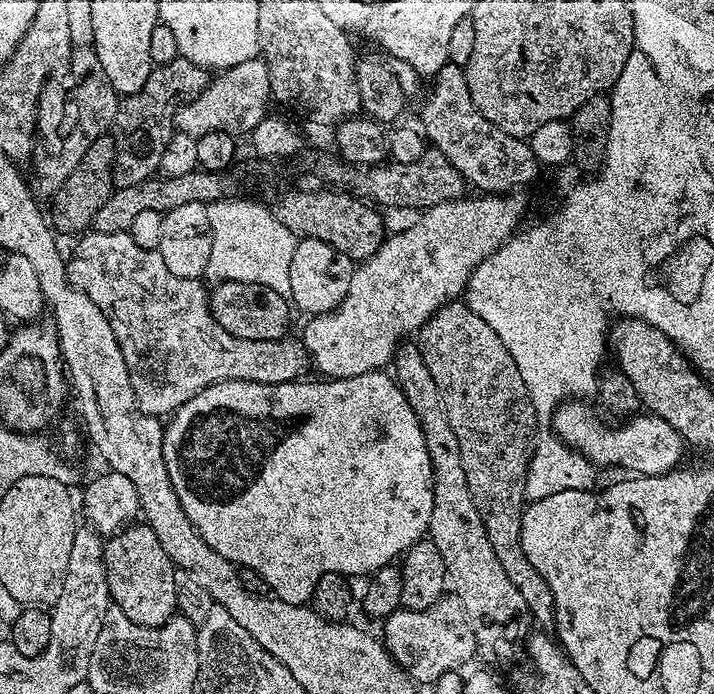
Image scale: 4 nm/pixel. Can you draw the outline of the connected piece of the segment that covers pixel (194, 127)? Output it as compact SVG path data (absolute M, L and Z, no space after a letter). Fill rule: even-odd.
M253 58L238 62L217 71L209 79L208 87L199 92L187 104L177 108L174 124L181 132L199 134L201 132L239 133L239 128L252 130L266 116L270 105L270 78L263 59Z

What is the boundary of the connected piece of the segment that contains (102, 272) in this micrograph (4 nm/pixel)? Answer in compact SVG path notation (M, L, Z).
M89 231L87 234L81 235L80 240L76 244L76 249L72 252L72 257L69 255L66 260L67 267L70 269L70 279L74 287L80 288L81 291L94 302L102 311L105 318L111 324L111 330L114 331L115 340L119 344L119 349L122 350L123 360L127 364L128 377L131 380L131 388L134 390L136 407L140 412L146 413L148 416L157 418L171 415L173 412L185 404L194 394L201 392L206 386L217 384L220 381L245 380L246 382L258 382L259 384L291 384L299 381L300 376L304 371L309 371L310 361L308 352L304 348L303 339L285 338L283 340L243 340L234 334L230 334L213 318L212 313L208 308L207 291L202 290L199 281L178 278L170 274L166 268L166 264L162 261L162 256L158 250L152 252L148 248L143 248L138 241L128 232L97 232Z

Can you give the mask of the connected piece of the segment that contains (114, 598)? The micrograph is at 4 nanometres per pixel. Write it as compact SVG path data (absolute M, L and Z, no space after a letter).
M133 523L112 535L116 536L104 540L104 569L111 603L138 626L162 626L174 614L176 606L172 559L162 550L162 542L158 542L147 523Z

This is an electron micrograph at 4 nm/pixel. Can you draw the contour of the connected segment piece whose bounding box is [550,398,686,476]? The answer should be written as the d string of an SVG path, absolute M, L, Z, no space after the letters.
M573 398L560 405L551 413L552 428L555 435L576 452L580 452L593 465L617 464L625 468L625 473L642 476L660 476L664 472L673 471L681 463L686 451L684 439L662 418L651 414L637 414L625 419L617 428L603 424L596 416L588 413L587 403Z

